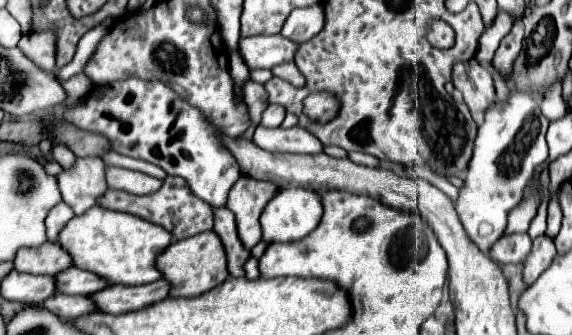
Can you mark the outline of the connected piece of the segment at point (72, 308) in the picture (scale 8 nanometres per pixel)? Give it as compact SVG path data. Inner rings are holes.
M54 293L52 297L36 303L34 307L42 307L58 315L60 319L74 319L86 313L94 313L96 307L88 297L82 295L64 295L64 293Z

